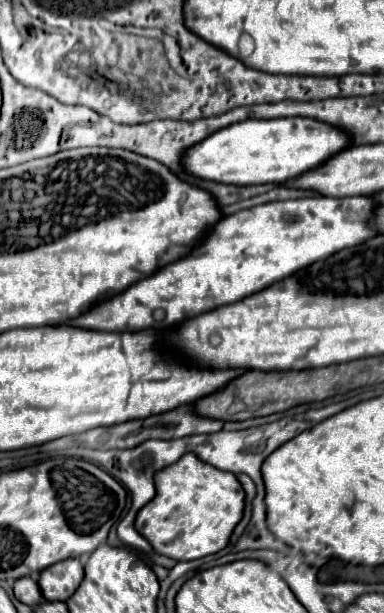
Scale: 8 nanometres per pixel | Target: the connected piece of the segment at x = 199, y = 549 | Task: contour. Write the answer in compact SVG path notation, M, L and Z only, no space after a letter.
M184 454L176 464L156 472L154 480L158 494L138 512L136 528L142 536L148 536L156 552L174 560L196 560L208 554L216 554L228 546L230 536L244 514L244 488L234 474L202 462L196 454Z

